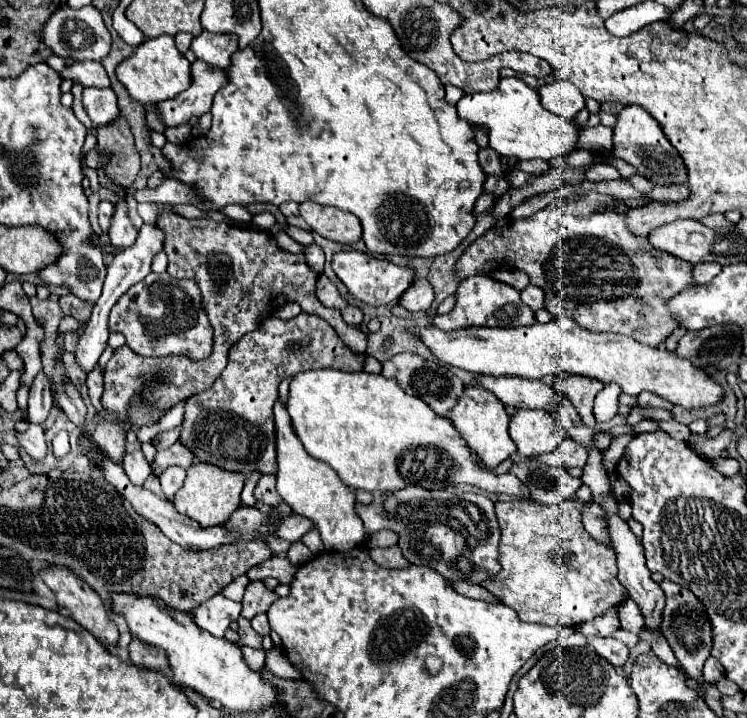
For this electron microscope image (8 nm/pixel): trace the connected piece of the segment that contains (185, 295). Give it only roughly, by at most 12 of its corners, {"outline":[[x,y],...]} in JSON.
{"outline":[[151,272],[109,312],[141,356],[211,352],[193,280]]}

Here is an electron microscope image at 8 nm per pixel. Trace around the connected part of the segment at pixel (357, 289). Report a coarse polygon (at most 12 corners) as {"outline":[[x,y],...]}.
{"outline":[[357,250],[337,252],[333,270],[369,306],[399,302],[415,280]]}

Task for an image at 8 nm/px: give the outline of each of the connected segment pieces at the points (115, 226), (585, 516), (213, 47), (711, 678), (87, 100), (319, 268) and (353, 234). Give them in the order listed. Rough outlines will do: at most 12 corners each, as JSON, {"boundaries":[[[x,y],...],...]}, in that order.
{"boundaries":[[[125,202],[115,208],[109,238],[117,250],[131,248],[137,230]],[[581,504],[585,530],[599,542],[605,540],[601,528],[601,508],[597,504]],[[203,32],[191,50],[213,68],[227,68],[237,36]],[[713,656],[703,666],[707,682],[719,682],[725,676],[723,666]],[[83,88],[83,106],[95,128],[119,118],[111,88]],[[317,244],[305,246],[305,258],[317,274],[323,272],[325,254]],[[303,202],[299,214],[327,240],[355,244],[361,224],[335,206]]]}

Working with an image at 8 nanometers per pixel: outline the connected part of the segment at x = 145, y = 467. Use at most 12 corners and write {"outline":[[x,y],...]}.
{"outline":[[141,450],[127,452],[123,470],[141,486],[151,468]]}

